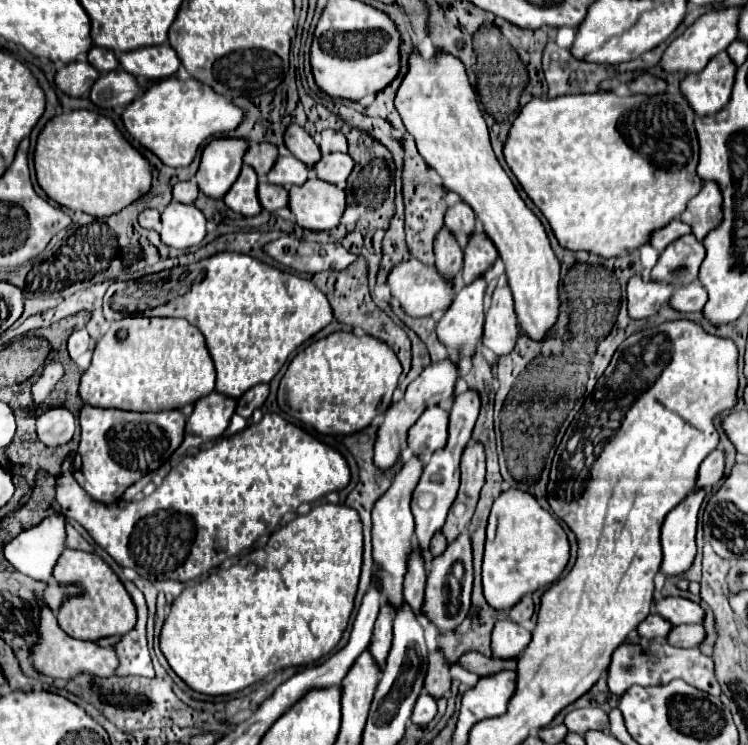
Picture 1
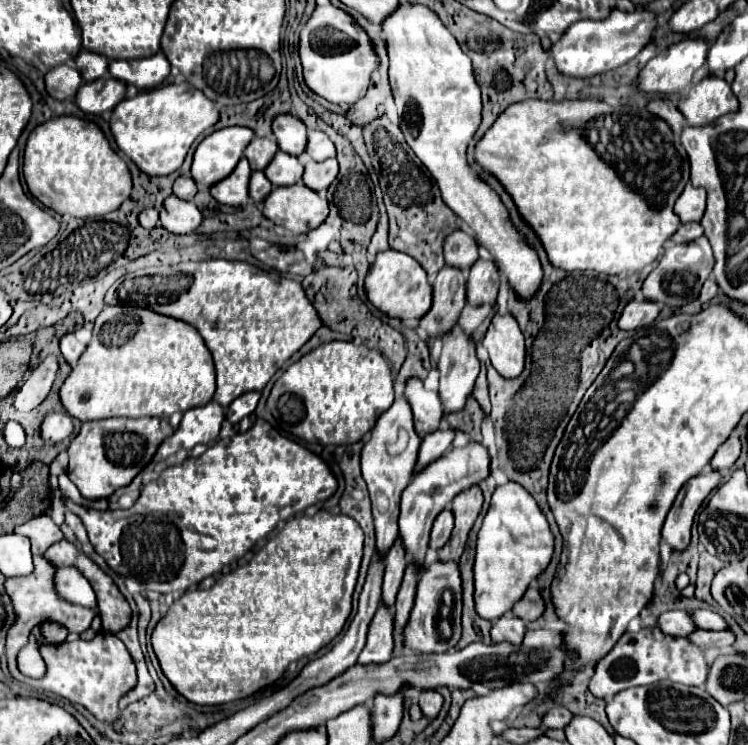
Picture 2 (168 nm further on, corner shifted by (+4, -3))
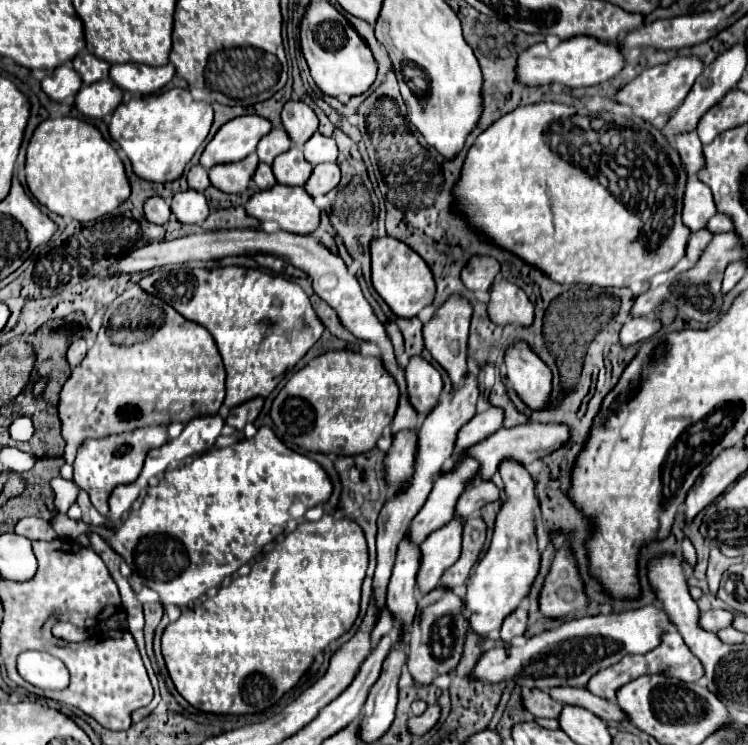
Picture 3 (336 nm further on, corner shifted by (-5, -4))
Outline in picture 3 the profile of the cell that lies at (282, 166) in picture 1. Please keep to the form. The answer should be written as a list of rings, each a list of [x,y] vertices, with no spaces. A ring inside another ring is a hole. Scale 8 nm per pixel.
[[[292,146],[288,152],[280,154],[274,164],[272,164],[272,172],[278,180],[278,184],[286,184],[286,186],[304,186],[306,180],[312,174],[312,164],[306,162],[302,148]]]

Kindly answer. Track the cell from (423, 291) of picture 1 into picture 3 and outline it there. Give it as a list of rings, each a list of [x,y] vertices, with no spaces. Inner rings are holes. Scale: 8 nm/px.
[[[384,236],[376,238],[370,244],[372,252],[372,286],[390,306],[390,310],[400,318],[414,318],[420,310],[432,304],[436,294],[436,282],[428,264],[404,242]]]

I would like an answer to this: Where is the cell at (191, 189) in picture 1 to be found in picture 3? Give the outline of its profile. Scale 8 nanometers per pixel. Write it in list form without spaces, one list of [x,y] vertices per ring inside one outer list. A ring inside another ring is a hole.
[[[200,164],[194,166],[194,168],[190,168],[190,172],[186,174],[186,178],[188,178],[188,186],[190,186],[192,190],[200,190],[200,192],[204,192],[204,190],[210,186],[208,172],[206,172]]]

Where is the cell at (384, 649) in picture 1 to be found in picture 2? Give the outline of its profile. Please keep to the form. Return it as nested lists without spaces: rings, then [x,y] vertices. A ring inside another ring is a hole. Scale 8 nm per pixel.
[[[401,537],[395,539],[385,561],[387,561],[387,565],[385,565],[385,577],[383,577],[383,601],[387,601],[387,605],[393,607],[395,595],[397,595],[401,579],[403,579],[403,571],[407,567],[407,557],[405,557],[405,547],[403,547]]]

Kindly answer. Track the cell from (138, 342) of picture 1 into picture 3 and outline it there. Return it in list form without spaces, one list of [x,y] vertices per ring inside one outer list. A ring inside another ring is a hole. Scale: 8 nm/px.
[[[158,304],[154,306],[154,310],[142,306],[142,310],[144,312],[138,318],[148,318],[156,334],[152,334],[152,338],[144,338],[144,342],[132,342],[132,346],[116,346],[116,342],[108,342],[108,330],[100,330],[96,344],[88,350],[86,358],[72,370],[72,376],[66,380],[60,392],[58,414],[62,420],[62,436],[66,440],[62,458],[68,464],[73,464],[76,448],[86,438],[104,438],[148,424],[186,424],[196,416],[216,414],[222,406],[226,394],[226,370],[214,360],[218,358],[218,348],[210,332],[204,326],[186,320],[168,304]]]

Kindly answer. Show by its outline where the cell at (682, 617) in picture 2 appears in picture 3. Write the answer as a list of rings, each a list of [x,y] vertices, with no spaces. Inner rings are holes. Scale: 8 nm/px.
[[[708,610],[700,616],[700,628],[708,632],[718,632],[730,626],[730,622],[732,622],[732,614],[728,610]]]

